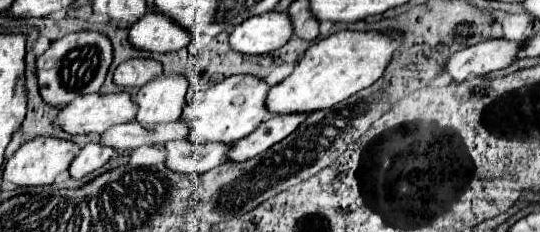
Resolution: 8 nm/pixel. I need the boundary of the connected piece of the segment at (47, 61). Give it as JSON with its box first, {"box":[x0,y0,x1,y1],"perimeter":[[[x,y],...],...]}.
{"box":[36,31,114,105],"perimeter":[[[76,31],[54,41],[50,49],[36,61],[42,99],[48,105],[68,105],[78,95],[98,93],[112,63],[112,53],[114,49],[110,39],[98,31]]]}

